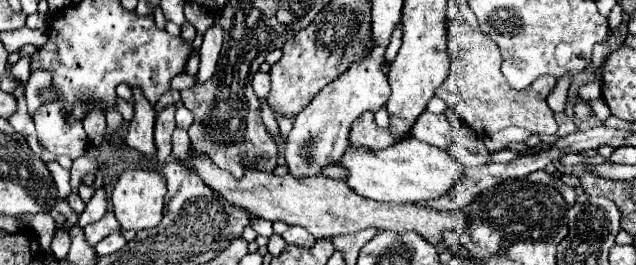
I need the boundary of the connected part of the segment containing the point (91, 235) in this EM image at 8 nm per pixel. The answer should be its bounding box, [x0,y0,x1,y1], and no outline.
[84,212,118,244]

